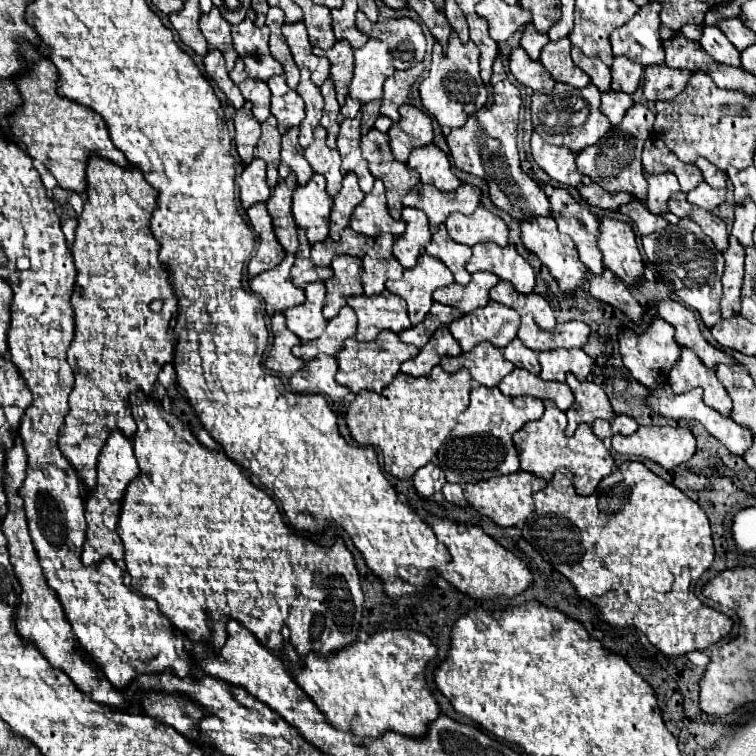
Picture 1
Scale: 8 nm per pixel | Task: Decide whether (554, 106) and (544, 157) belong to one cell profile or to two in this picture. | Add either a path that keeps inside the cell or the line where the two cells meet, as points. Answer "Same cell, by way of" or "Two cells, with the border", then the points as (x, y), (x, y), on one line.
Two cells, with the border (535, 132), (537, 132), (547, 143), (550, 143), (551, 145), (564, 146), (564, 148), (569, 148), (574, 154), (576, 154)

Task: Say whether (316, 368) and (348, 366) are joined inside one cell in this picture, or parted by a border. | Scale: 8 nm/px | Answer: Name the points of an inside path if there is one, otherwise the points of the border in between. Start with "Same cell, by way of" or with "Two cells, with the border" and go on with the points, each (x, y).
Two cells, with the border (334, 356), (338, 365), (335, 379), (339, 385), (349, 388), (350, 392)

